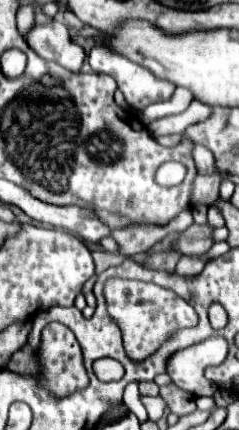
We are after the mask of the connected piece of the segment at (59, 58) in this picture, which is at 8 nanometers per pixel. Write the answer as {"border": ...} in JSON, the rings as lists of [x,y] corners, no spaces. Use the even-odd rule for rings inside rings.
{"border":[[[52,20],[48,24],[34,24],[26,34],[26,42],[44,60],[58,62],[70,72],[80,72],[84,50],[74,40],[70,40],[68,28],[62,22]]]}

